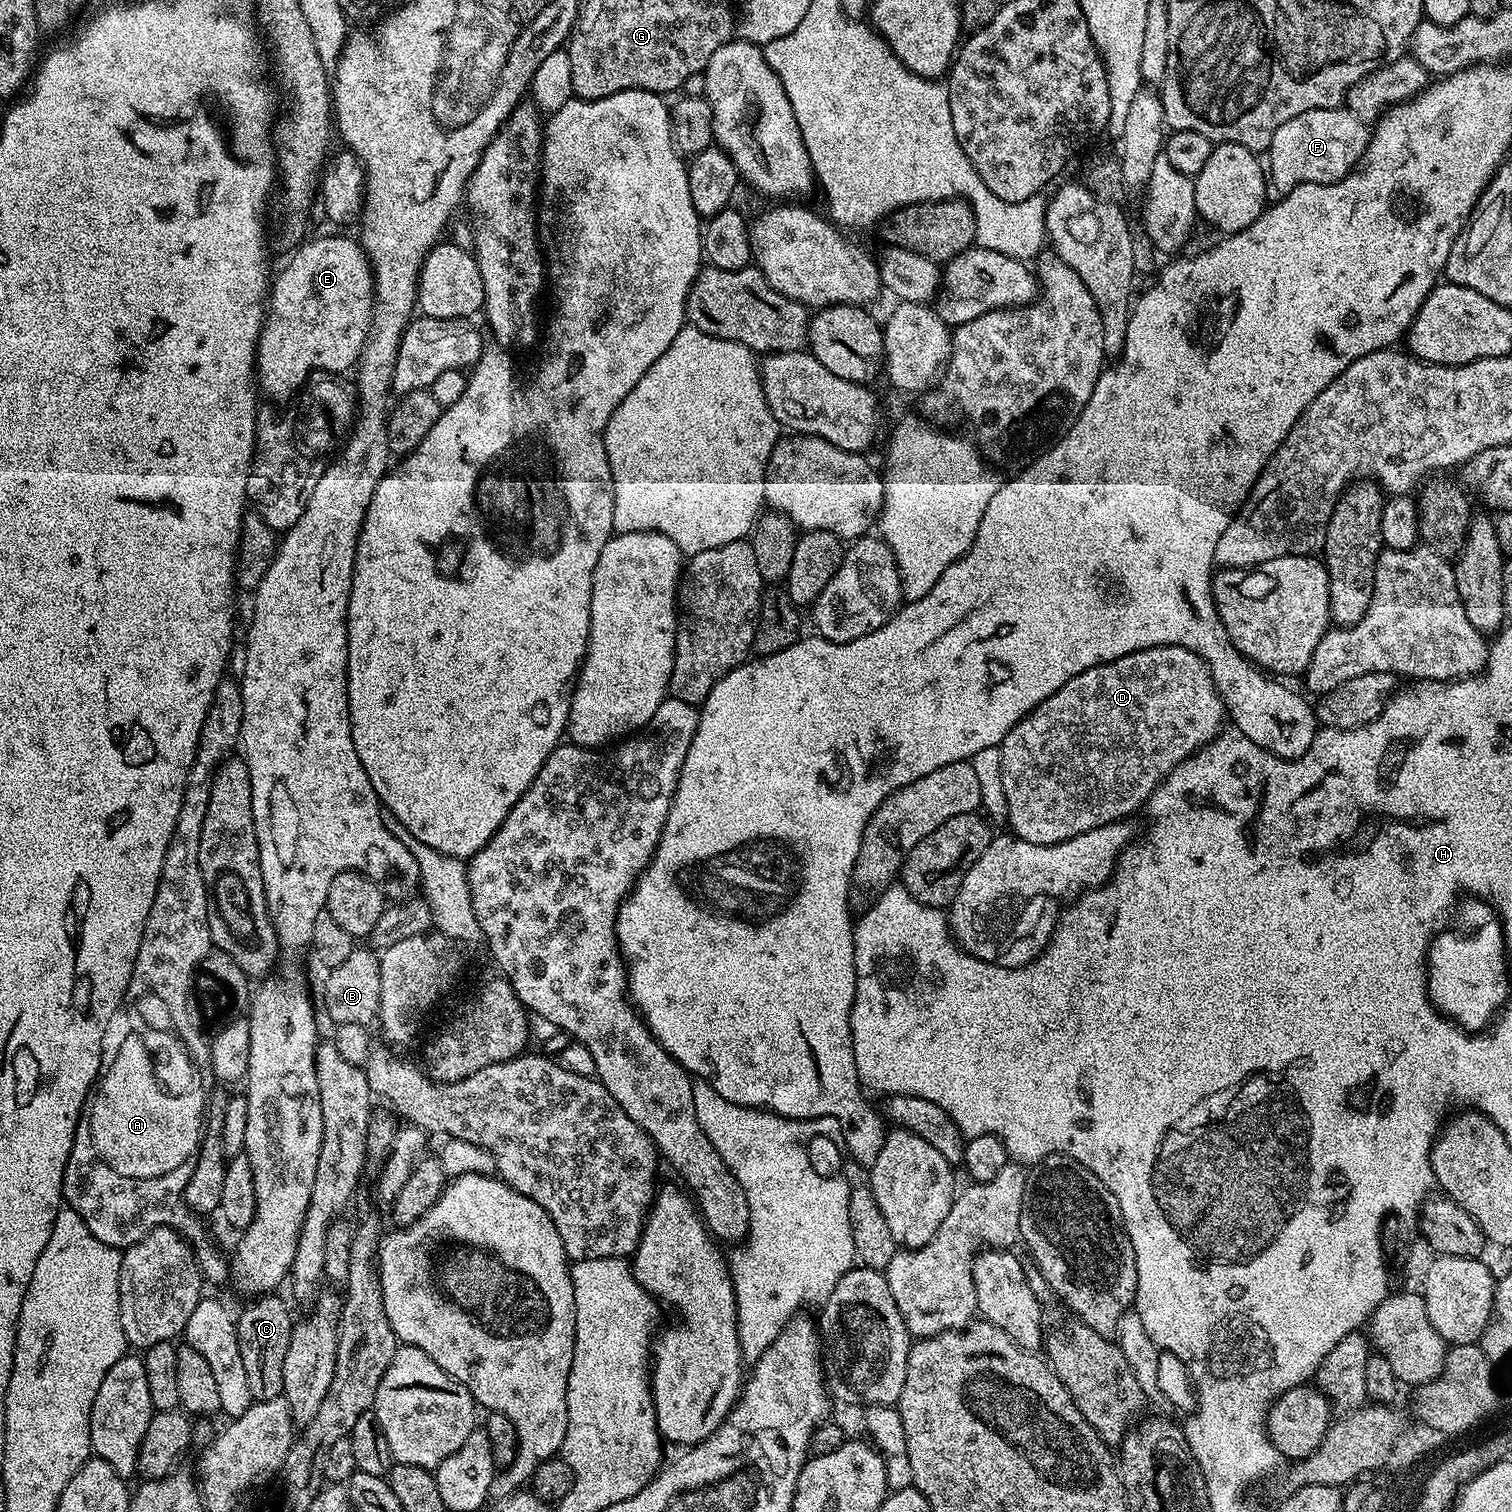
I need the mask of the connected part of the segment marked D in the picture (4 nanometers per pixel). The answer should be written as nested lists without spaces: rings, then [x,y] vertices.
[[[1158,646],[1157,648],[1143,648],[1134,654],[1126,654],[1114,662],[1106,662],[1070,678],[1066,686],[1062,686],[1050,698],[1046,698],[1033,712],[1028,712],[1006,734],[1006,738],[999,744],[1000,750],[1000,777],[1002,790],[1006,794],[1009,824],[1011,835],[1019,840],[1034,842],[1035,844],[1057,844],[1072,840],[1078,834],[1101,828],[1107,824],[1114,824],[1128,818],[1131,812],[1136,812],[1147,805],[1152,792],[1165,780],[1167,776],[1187,757],[1200,748],[1205,748],[1215,736],[1220,735],[1226,724],[1224,700],[1212,681],[1208,663],[1198,654],[1186,650],[1182,646]]]

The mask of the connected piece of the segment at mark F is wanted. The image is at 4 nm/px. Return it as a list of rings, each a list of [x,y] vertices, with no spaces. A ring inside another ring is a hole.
[[[1347,107],[1319,108],[1278,126],[1266,155],[1270,158],[1270,182],[1281,194],[1293,192],[1300,184],[1333,184],[1355,169],[1368,145],[1369,125],[1362,123]]]

